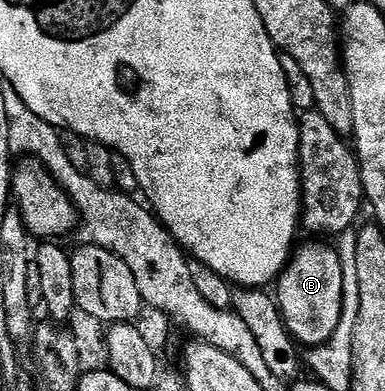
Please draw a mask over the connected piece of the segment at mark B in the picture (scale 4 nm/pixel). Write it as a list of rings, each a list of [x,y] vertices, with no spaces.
[[[312,242],[316,243],[308,243],[305,247],[297,246],[295,248],[292,258],[288,261],[288,266],[274,284],[274,298],[280,306],[286,329],[297,344],[304,349],[321,347],[324,343],[330,342],[338,329],[338,321],[342,317],[342,305],[344,304],[345,260],[340,260],[339,253],[324,244],[327,242]]]

